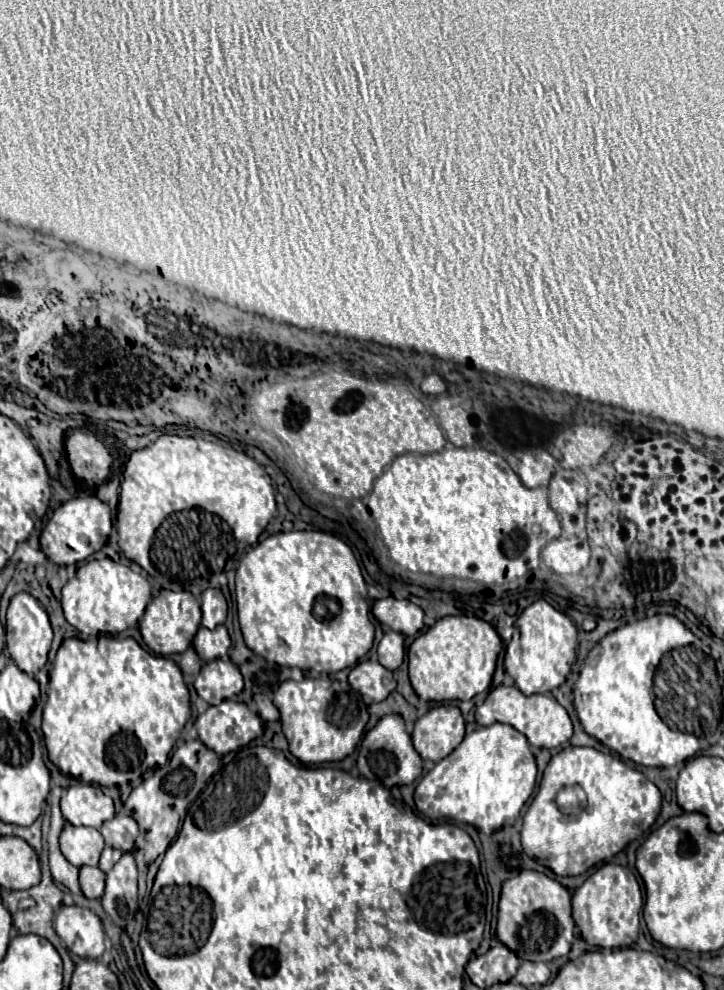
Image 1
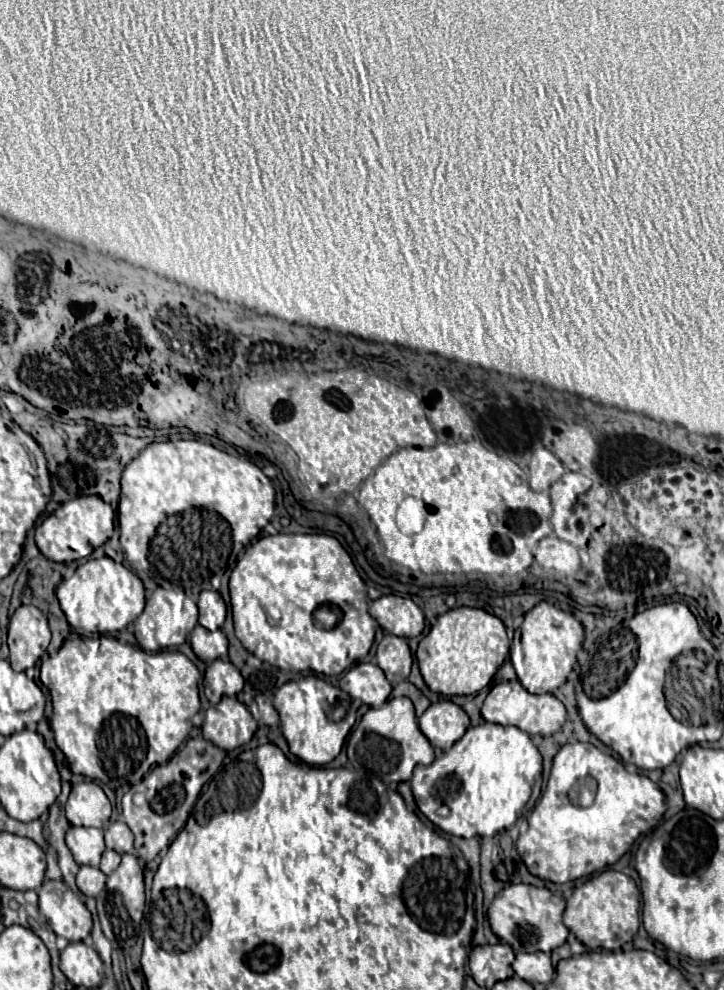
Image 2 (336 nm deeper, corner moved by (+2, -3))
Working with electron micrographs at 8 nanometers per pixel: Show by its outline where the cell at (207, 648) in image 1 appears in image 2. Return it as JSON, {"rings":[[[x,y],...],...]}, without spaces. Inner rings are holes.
{"rings":[[[196,625],[190,635],[190,645],[196,657],[202,659],[204,663],[228,657],[228,639],[220,629],[208,631],[202,625]]]}

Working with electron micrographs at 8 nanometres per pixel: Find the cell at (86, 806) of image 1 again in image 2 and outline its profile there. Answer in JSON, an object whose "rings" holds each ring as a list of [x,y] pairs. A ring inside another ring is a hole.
{"rings":[[[78,783],[72,787],[66,801],[66,817],[72,825],[104,827],[112,814],[106,793],[96,783]]]}

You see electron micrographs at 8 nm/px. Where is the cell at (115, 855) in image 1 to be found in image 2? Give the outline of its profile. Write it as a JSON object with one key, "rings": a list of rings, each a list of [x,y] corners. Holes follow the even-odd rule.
{"rings":[[[106,849],[104,853],[102,853],[102,861],[100,861],[100,871],[104,873],[104,875],[110,875],[116,867],[118,867],[118,863],[120,863],[120,855],[116,853],[116,851],[110,851],[110,849]]]}

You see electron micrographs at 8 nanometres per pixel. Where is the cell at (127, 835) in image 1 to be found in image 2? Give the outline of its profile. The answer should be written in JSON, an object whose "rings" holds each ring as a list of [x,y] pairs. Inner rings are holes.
{"rings":[[[114,821],[110,827],[104,831],[106,837],[106,847],[114,849],[116,853],[134,853],[134,835],[126,827],[124,821]]]}

